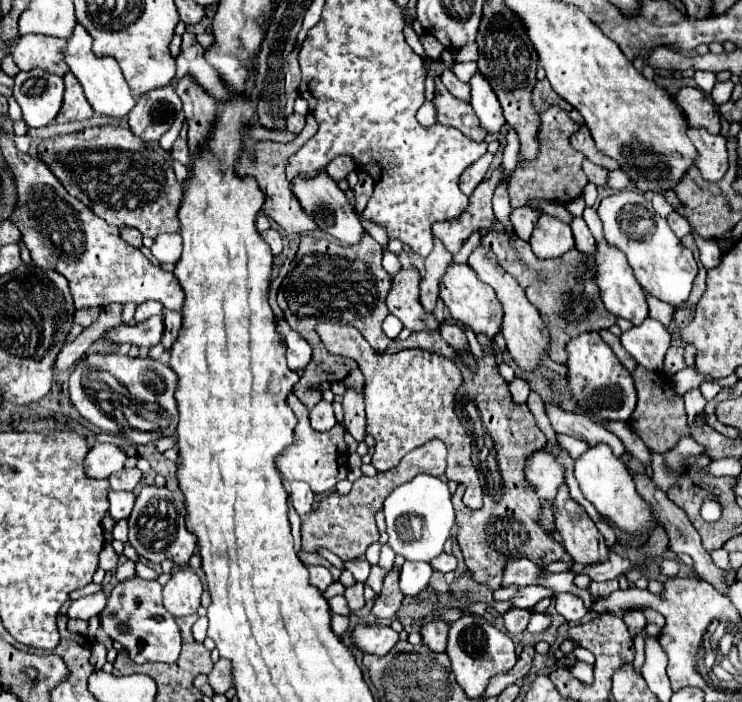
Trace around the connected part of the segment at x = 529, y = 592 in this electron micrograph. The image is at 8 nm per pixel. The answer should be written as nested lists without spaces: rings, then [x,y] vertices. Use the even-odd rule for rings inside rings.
[[[531,586],[531,588],[521,588],[517,592],[517,596],[513,598],[515,608],[533,608],[537,602],[541,602],[543,598],[551,598],[553,592],[549,592],[549,588],[545,586]]]

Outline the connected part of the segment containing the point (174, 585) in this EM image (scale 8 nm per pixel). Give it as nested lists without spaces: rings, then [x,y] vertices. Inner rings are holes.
[[[191,568],[177,570],[163,588],[163,604],[175,616],[195,614],[201,602],[201,580]]]

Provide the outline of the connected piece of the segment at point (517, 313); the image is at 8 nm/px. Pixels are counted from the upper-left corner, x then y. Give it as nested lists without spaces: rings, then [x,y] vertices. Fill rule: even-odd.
[[[481,244],[471,253],[467,264],[471,267],[471,270],[475,270],[475,274],[485,284],[489,284],[495,290],[499,302],[503,304],[505,316],[503,316],[503,330],[501,332],[505,336],[507,350],[513,356],[513,360],[517,362],[517,366],[521,370],[527,370],[527,372],[533,372],[533,370],[541,368],[543,366],[541,364],[541,354],[549,352],[549,330],[545,328],[537,308],[527,300],[523,288],[501,268],[492,250]]]

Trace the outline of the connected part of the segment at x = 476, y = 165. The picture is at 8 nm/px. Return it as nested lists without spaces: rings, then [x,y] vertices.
[[[483,154],[477,162],[473,162],[463,174],[461,174],[461,180],[459,180],[459,188],[465,196],[471,196],[473,190],[477,188],[477,184],[485,178],[489,166],[491,166],[491,160],[493,160],[493,154]]]

